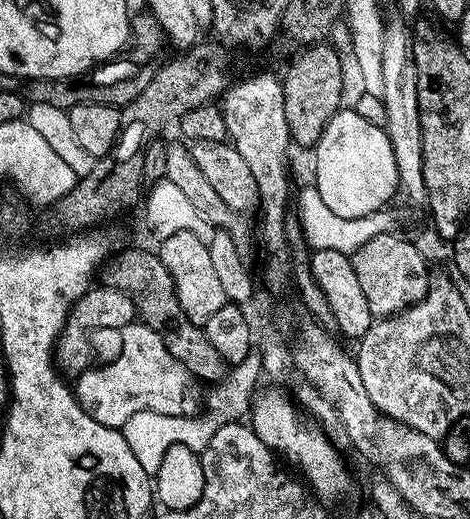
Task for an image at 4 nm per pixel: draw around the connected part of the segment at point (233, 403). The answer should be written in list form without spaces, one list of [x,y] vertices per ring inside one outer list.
[[[253,348],[242,362],[227,371],[221,383],[209,387],[208,398],[206,400],[205,397],[204,400],[205,410],[207,406],[208,411],[204,410],[199,416],[187,417],[184,424],[181,419],[164,416],[162,413],[136,412],[135,416],[130,416],[120,429],[128,446],[132,448],[132,453],[136,455],[136,460],[140,460],[140,468],[144,468],[146,474],[153,476],[158,473],[160,460],[164,460],[164,452],[168,452],[172,444],[184,443],[186,447],[201,452],[224,423],[245,419],[252,408],[256,386],[263,374],[262,351]]]

